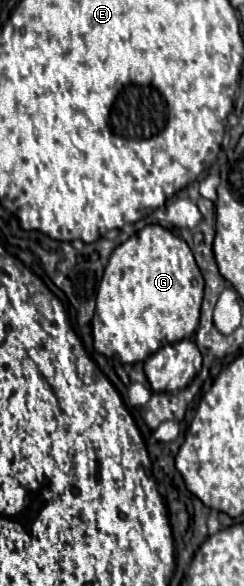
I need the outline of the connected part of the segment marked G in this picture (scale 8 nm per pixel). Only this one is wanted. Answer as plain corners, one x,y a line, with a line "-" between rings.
146,225
142,231
114,249
104,269
91,322
94,348
106,357
118,357
122,363
138,363
148,359
152,353
168,343
192,337
200,319
202,293
204,277
194,261
188,243
160,225

